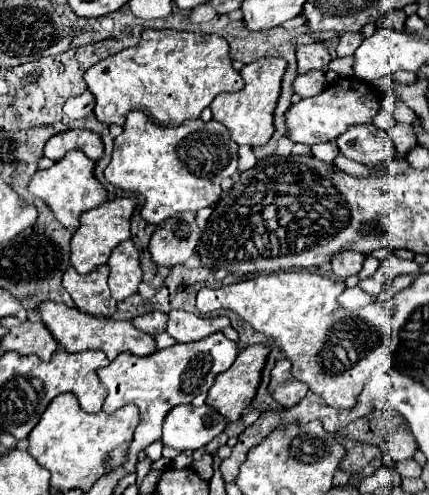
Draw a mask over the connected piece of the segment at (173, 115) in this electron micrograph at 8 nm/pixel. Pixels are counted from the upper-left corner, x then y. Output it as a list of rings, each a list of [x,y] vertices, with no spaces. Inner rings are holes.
[[[146,29],[142,31],[142,39],[136,47],[124,49],[120,53],[110,55],[108,59],[90,67],[84,75],[88,89],[96,97],[94,113],[98,121],[106,125],[124,125],[128,111],[140,109],[146,111],[154,123],[158,125],[182,125],[186,119],[196,119],[204,107],[212,103],[212,99],[220,93],[236,93],[244,87],[242,77],[234,71],[230,59],[228,41],[220,35],[198,35],[192,31],[176,31],[176,29]]]

